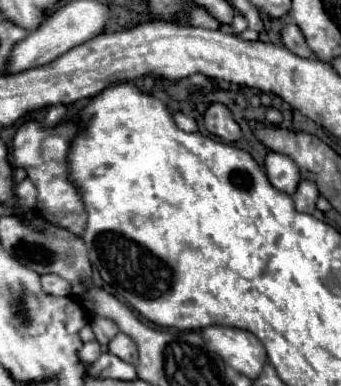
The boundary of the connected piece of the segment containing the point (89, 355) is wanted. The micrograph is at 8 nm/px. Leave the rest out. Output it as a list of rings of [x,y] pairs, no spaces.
[[[89,341],[79,349],[79,361],[85,365],[95,363],[99,359],[99,355],[101,355],[101,345],[97,341]]]

